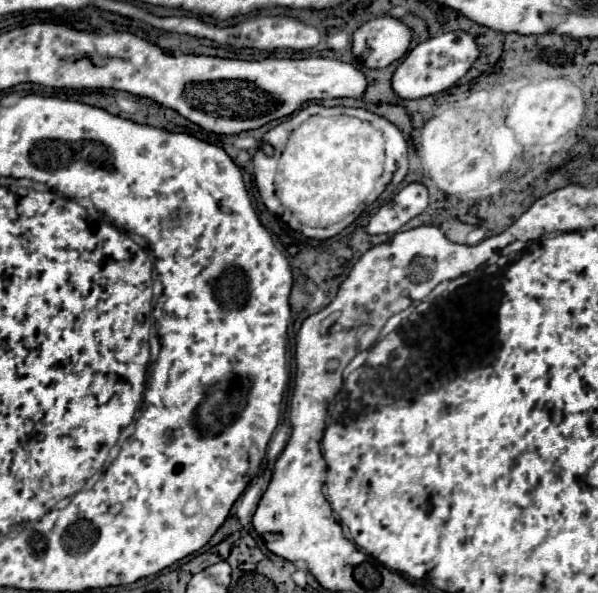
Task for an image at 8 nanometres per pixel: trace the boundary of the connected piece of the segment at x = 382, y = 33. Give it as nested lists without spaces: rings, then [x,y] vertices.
[[[373,18],[353,32],[353,56],[363,68],[385,68],[399,60],[411,42],[411,30],[397,18]]]

